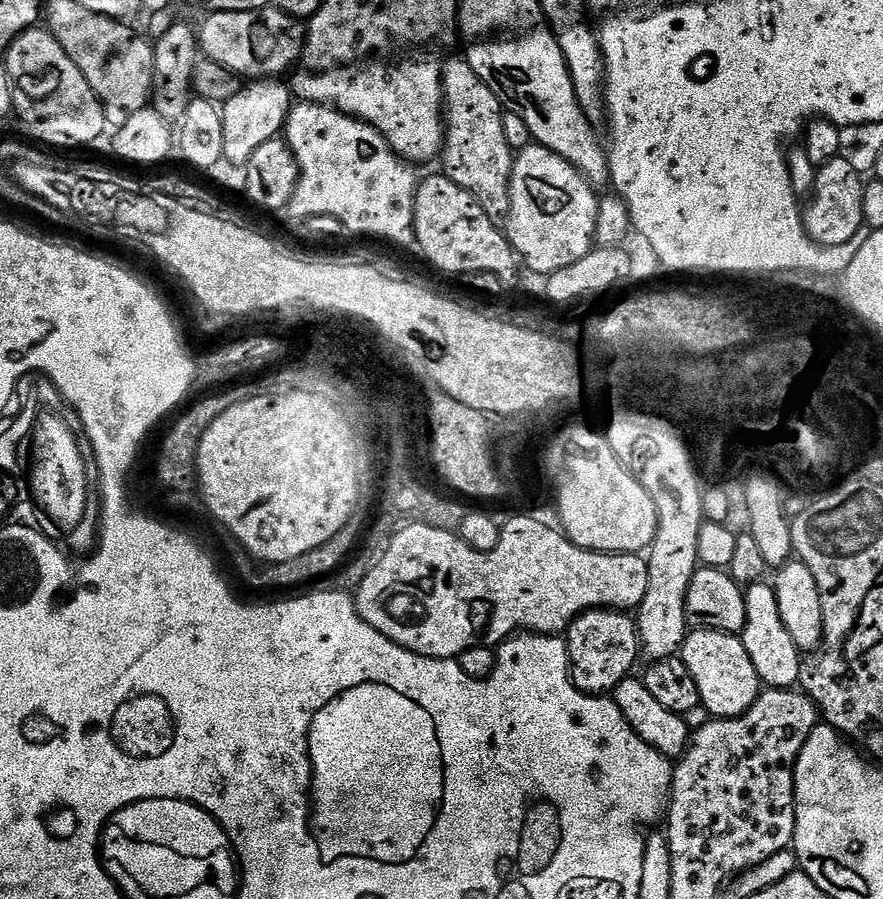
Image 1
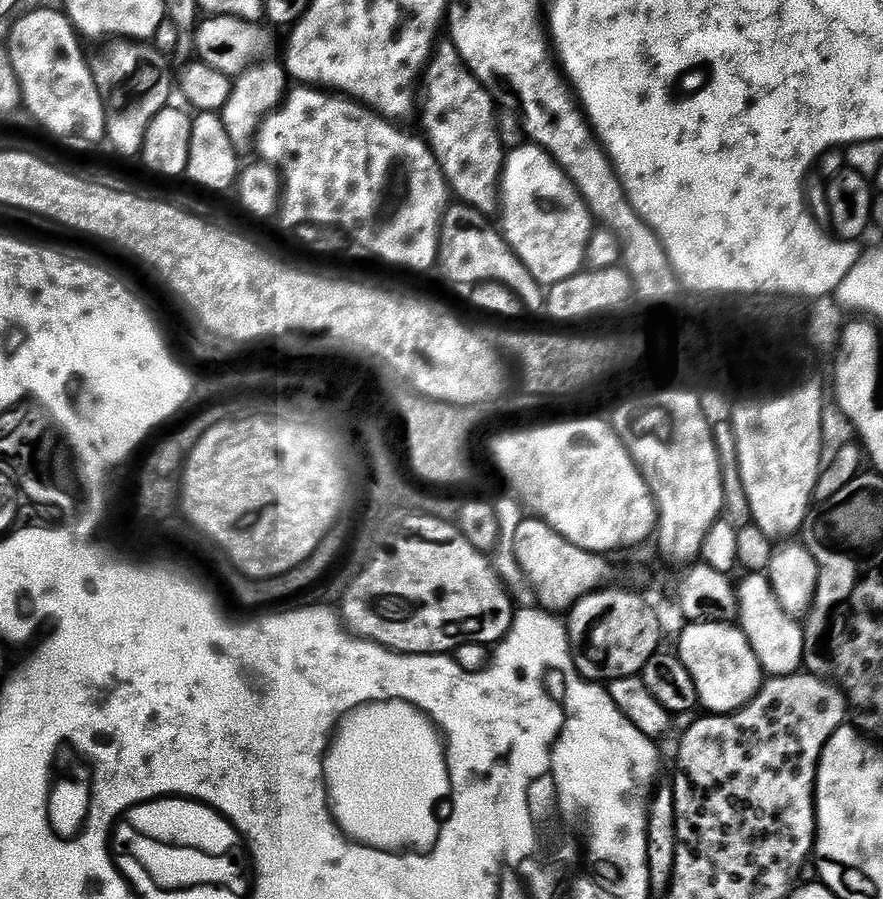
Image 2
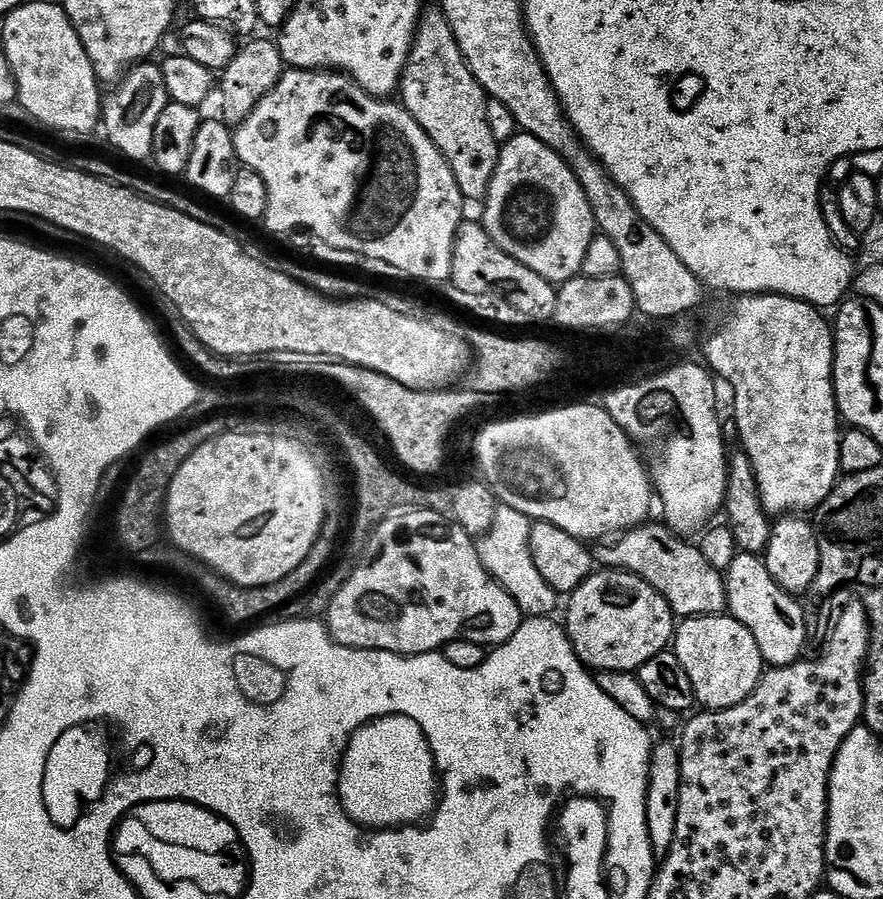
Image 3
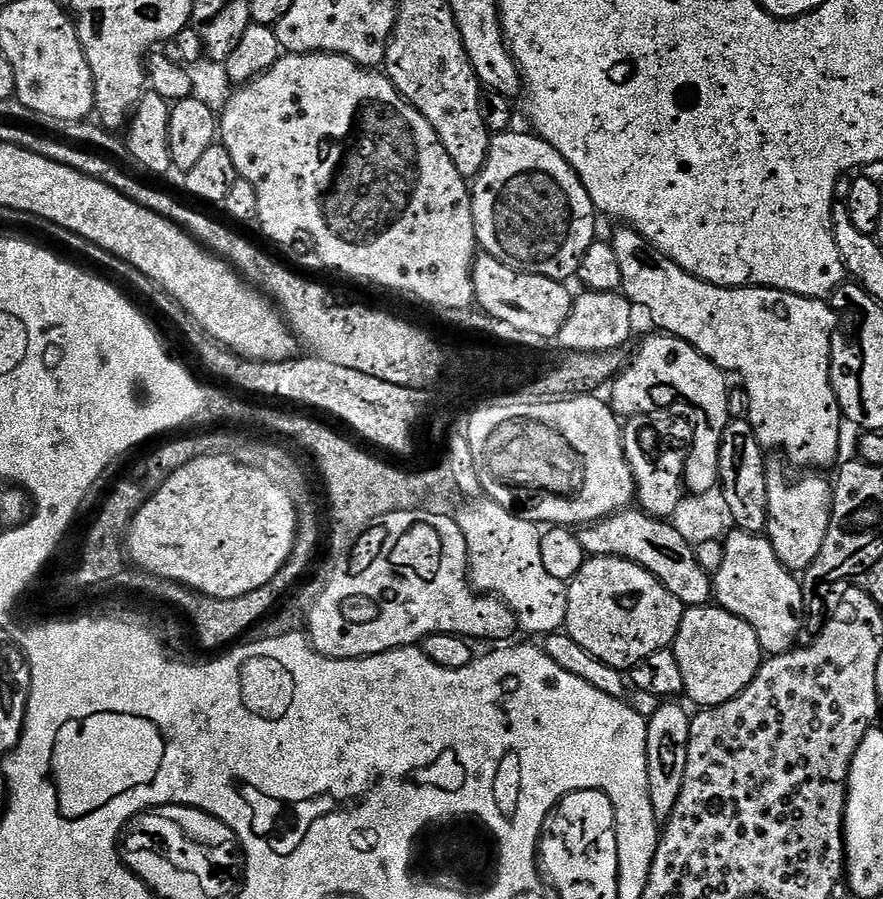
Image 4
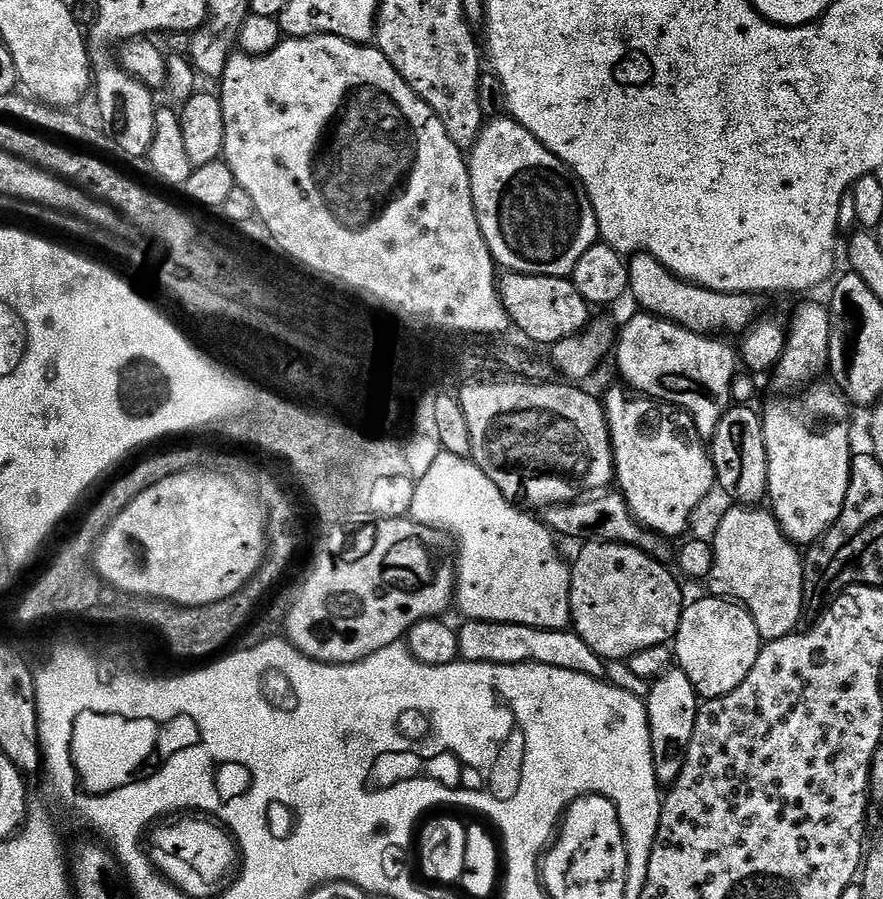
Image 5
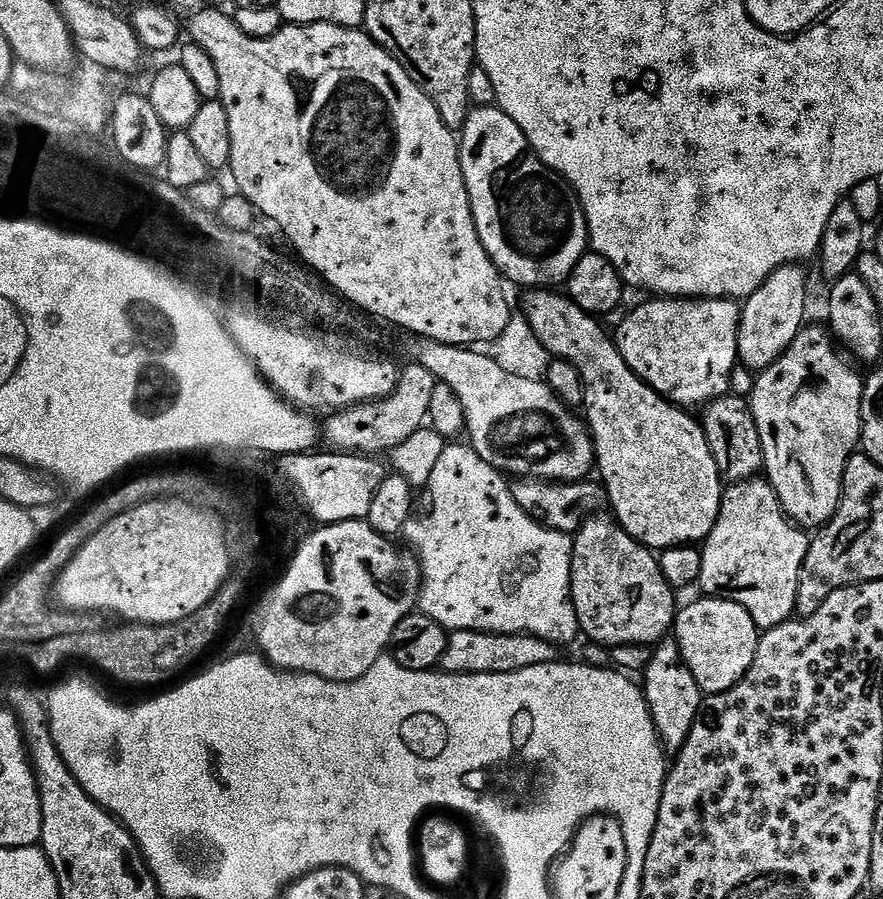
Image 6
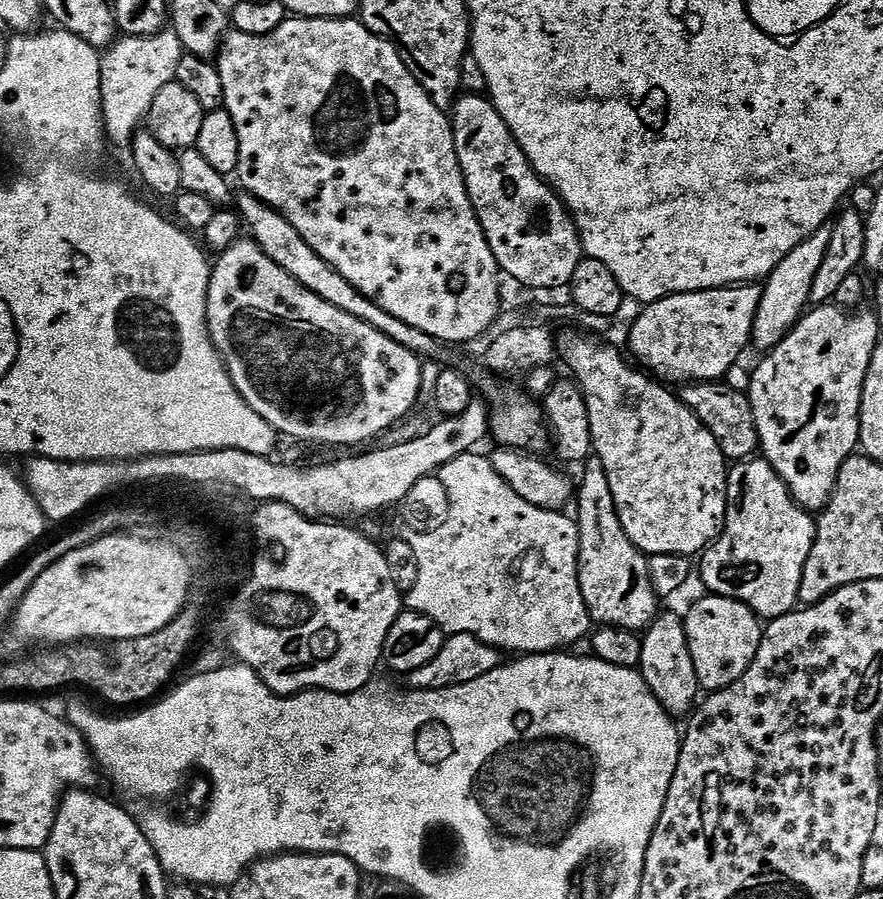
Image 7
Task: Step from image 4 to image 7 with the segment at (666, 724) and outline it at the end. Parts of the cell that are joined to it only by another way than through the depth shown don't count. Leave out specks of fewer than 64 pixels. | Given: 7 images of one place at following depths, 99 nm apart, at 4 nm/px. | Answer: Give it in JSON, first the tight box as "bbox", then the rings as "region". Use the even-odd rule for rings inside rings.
{"bbox":[638,611,702,718],"region":[[[661,611],[656,619],[643,629],[642,658],[638,669],[646,686],[658,698],[661,706],[673,718],[687,717],[697,707],[702,689],[698,674],[694,674],[694,658],[690,658],[690,646],[686,642],[683,619],[672,612]]]}

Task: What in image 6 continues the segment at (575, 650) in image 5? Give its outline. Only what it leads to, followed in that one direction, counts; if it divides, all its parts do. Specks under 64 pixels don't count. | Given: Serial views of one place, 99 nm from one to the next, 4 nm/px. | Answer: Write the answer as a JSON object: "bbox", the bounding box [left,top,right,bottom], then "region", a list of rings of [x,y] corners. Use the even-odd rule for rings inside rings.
{"bbox":[439,630,558,676],"region":[[[462,630],[449,632],[446,652],[442,654],[439,667],[446,672],[459,676],[466,674],[510,674],[518,670],[526,670],[539,664],[555,664],[558,656],[557,645],[546,642],[537,636],[518,634],[498,634],[497,632],[475,632]]]}

